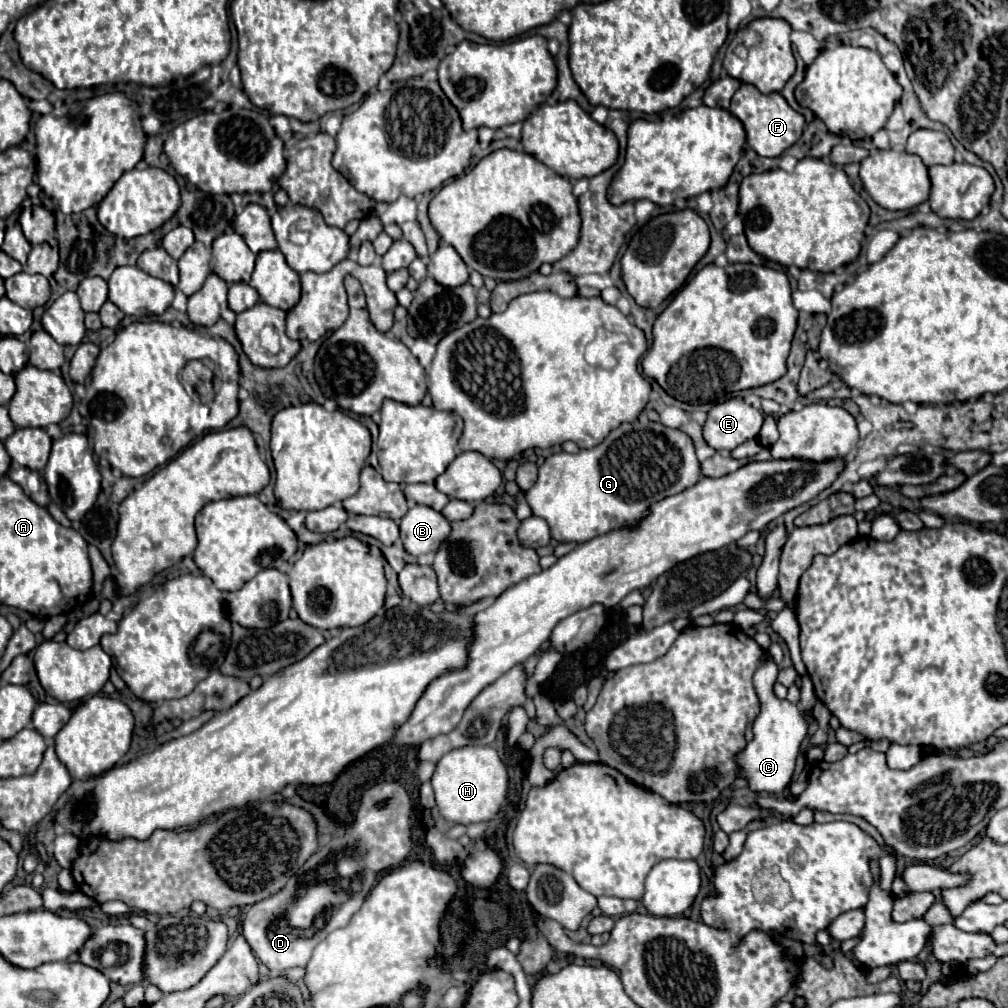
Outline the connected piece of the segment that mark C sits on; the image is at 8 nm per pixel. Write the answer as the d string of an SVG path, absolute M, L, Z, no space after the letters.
M766 662L754 674L754 688L760 696L762 710L754 722L754 740L748 742L744 752L740 752L736 758L736 762L740 766L740 774L750 780L750 788L754 792L778 794L788 786L788 782L792 780L792 772L794 772L794 764L796 764L796 758L800 752L800 744L808 732L808 722L804 720L804 712L806 712L806 708L812 708L812 704L816 700L810 678L804 678L804 684L800 690L802 692L800 704L792 704L788 700L776 698L772 692L776 676L778 676L778 666L774 662Z

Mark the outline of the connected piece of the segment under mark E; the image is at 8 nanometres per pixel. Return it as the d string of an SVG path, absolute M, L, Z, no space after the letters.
M740 398L716 404L704 424L704 440L714 450L732 450L758 436L764 414Z

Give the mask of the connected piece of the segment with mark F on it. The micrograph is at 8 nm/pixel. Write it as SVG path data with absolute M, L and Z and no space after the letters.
M742 84L736 94L732 96L730 112L742 120L746 134L748 134L748 144L760 154L760 156L780 156L784 150L788 150L804 130L804 116L796 112L782 94L772 92L772 94L762 94L756 86L752 84Z

